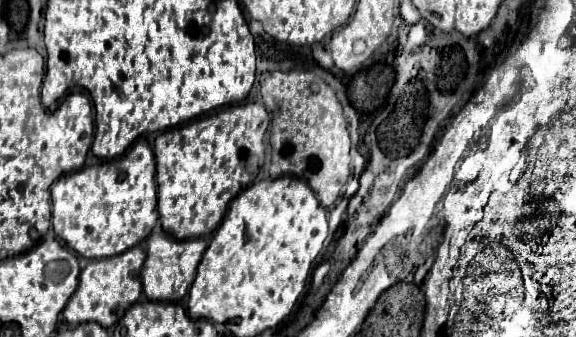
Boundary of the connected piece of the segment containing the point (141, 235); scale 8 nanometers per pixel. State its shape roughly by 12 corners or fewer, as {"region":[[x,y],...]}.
{"region":[[147,139],[51,187],[59,239],[119,255],[157,225]]}

